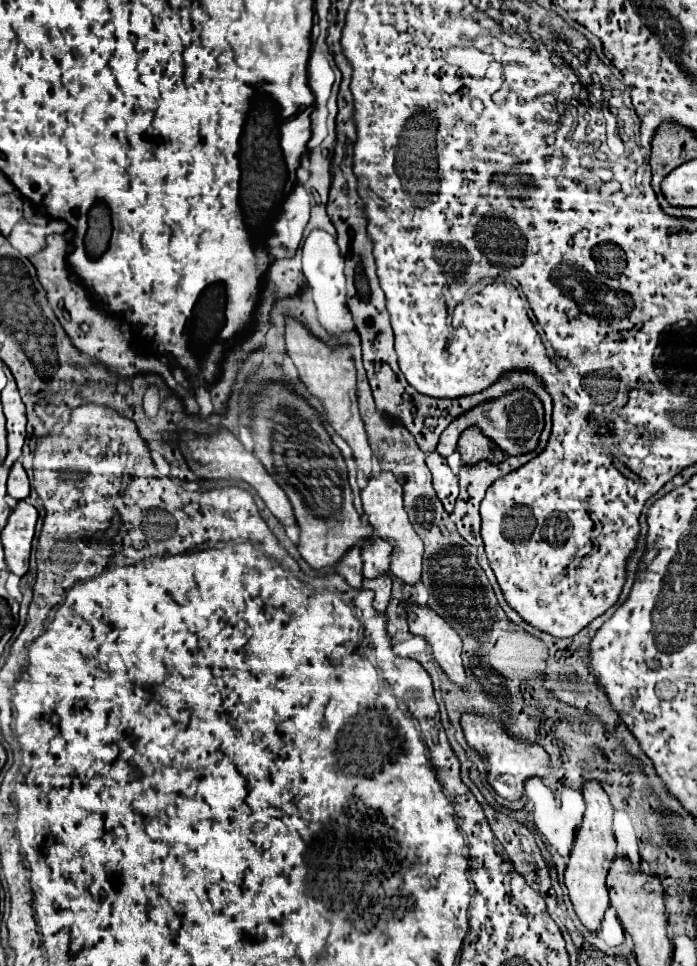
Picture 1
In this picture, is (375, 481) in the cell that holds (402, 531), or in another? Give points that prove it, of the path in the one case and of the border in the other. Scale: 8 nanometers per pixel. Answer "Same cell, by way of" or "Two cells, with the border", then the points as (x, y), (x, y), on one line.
Same cell, by way of (394, 512)

